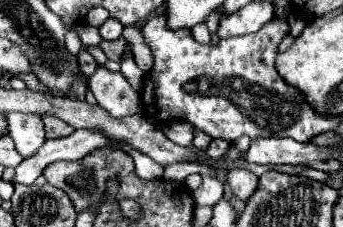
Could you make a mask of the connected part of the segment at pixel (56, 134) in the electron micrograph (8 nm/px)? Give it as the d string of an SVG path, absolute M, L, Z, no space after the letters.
M43 116L43 124L45 124L45 132L47 138L61 138L61 136L69 136L75 128L71 128L69 124L65 124L63 120L55 118L55 116Z

